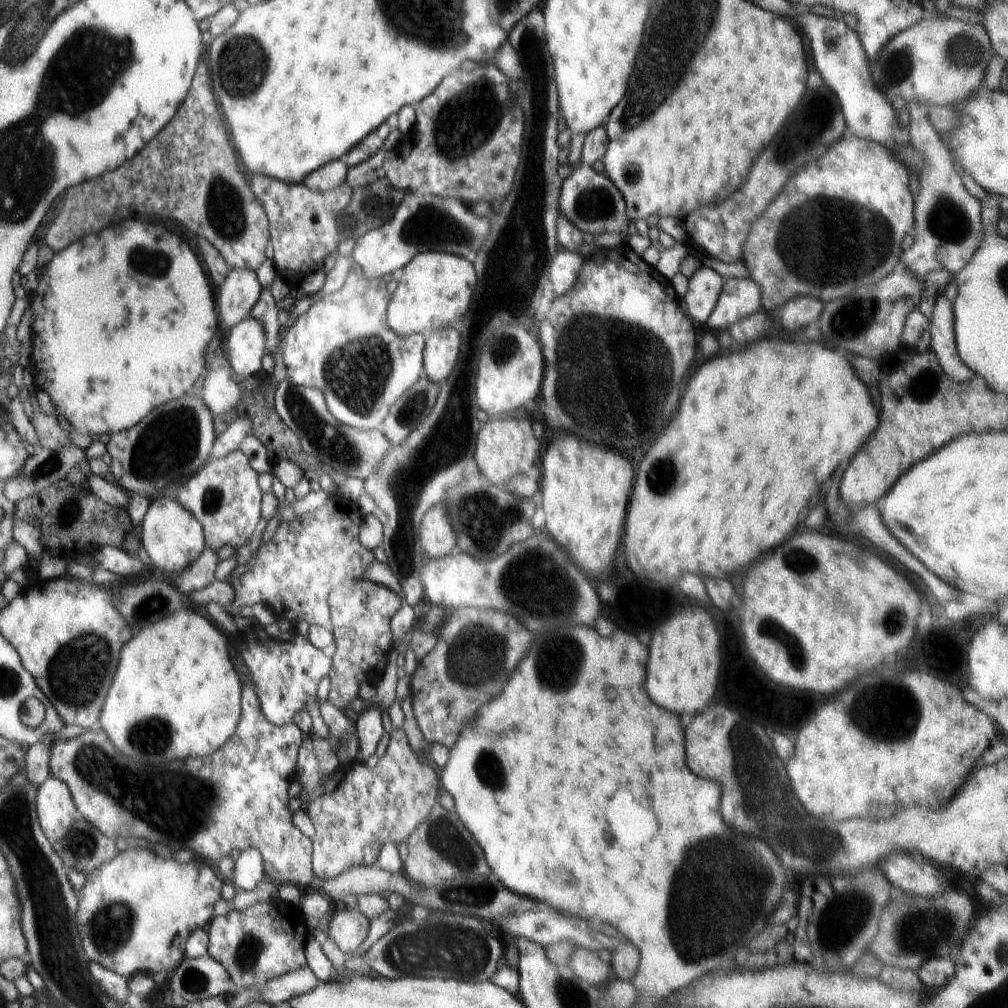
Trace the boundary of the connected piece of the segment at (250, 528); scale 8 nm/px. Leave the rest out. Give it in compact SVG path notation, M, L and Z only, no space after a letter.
M240 449L224 458L211 458L177 492L176 500L189 510L202 525L206 547L215 551L230 545L235 549L249 544L256 524L261 519L263 492L258 486L258 474L252 468L247 454Z

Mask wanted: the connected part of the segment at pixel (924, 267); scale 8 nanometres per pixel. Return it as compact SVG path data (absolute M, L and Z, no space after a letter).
M910 101L906 107L911 116L907 126L909 137L925 165L918 175L918 196L913 198L914 244L908 250L902 250L900 266L920 281L934 270L947 270L954 278L970 262L984 240L981 201L971 196L964 187L951 150L943 135L936 132L928 119L930 106L920 101Z

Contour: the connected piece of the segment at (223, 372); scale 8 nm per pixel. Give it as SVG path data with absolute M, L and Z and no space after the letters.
M213 355L212 370L209 370L200 398L208 405L214 415L236 408L238 400L244 393L240 384L232 378L232 367L227 355Z

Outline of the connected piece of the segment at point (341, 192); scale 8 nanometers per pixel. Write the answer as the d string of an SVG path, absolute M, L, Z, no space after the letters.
M260 173L252 174L249 186L269 220L269 240L274 248L273 259L278 276L303 278L323 268L324 258L336 251L340 243L336 215L350 204L352 187L343 182L326 193L316 193L303 183L288 184Z

